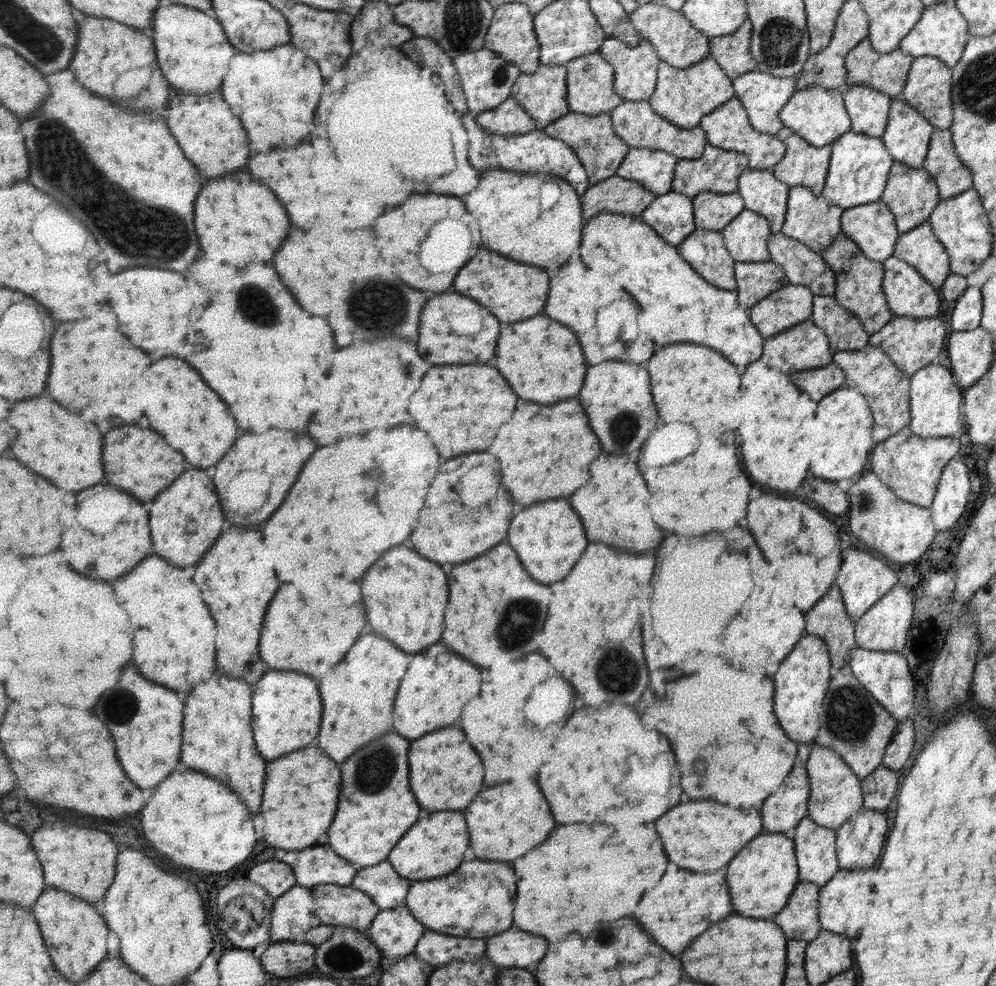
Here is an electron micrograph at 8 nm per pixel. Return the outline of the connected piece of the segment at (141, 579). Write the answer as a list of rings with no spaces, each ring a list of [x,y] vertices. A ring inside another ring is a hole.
[[[147,556],[141,564],[135,566],[135,570],[126,572],[113,583],[113,590],[117,592],[121,608],[127,608],[127,614],[131,616],[131,624],[135,630],[133,660],[137,662],[139,670],[145,676],[151,676],[151,680],[159,680],[159,684],[167,684],[169,688],[181,688],[183,692],[211,678],[217,668],[217,650],[215,650],[217,626],[213,620],[215,612],[211,612],[213,604],[201,598],[201,588],[195,582],[195,570],[197,565],[193,568],[179,568],[175,564],[169,564],[161,556]]]

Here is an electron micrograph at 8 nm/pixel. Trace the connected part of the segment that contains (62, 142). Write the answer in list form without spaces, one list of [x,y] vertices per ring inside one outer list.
[[[69,68],[46,76],[51,95],[43,107],[21,124],[31,156],[31,184],[59,196],[103,244],[109,272],[121,272],[135,266],[153,266],[185,272],[199,256],[199,236],[195,232],[195,200],[201,192],[197,166],[183,154],[177,138],[171,134],[161,114],[137,114],[129,106],[117,106],[87,90]]]

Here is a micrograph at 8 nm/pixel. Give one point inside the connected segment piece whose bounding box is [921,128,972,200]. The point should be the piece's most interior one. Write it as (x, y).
(952, 177)

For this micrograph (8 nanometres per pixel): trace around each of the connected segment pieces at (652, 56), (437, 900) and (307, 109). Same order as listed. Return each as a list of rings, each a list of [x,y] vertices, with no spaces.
[[[608,37],[599,51],[607,61],[615,65],[616,92],[623,96],[623,99],[633,102],[650,101],[658,88],[658,71],[662,62],[651,39],[643,37],[639,45],[631,47],[627,41],[619,40],[617,37]]]
[[[471,860],[445,876],[413,882],[406,904],[431,930],[451,936],[487,938],[513,926],[515,898],[517,874],[511,864]]]
[[[287,43],[285,48],[275,45],[275,48],[259,48],[251,53],[236,51],[221,92],[243,120],[251,136],[251,152],[267,152],[275,146],[295,146],[311,134],[323,86],[325,80],[319,64],[303,49],[297,50],[295,45]]]

